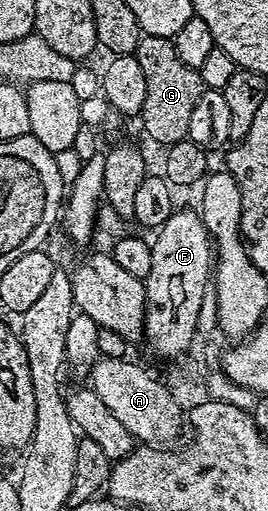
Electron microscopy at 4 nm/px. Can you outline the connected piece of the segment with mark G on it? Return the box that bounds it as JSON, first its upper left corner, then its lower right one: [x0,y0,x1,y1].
[135,35,206,147]

